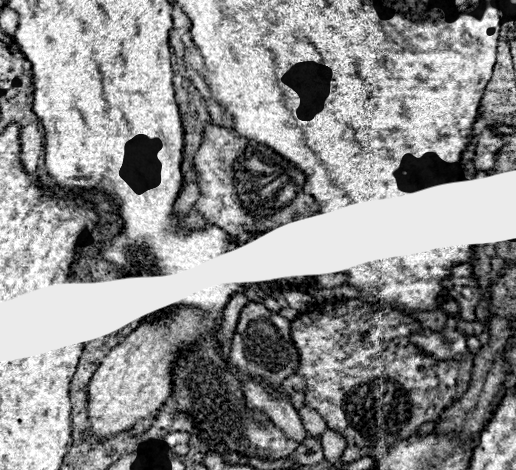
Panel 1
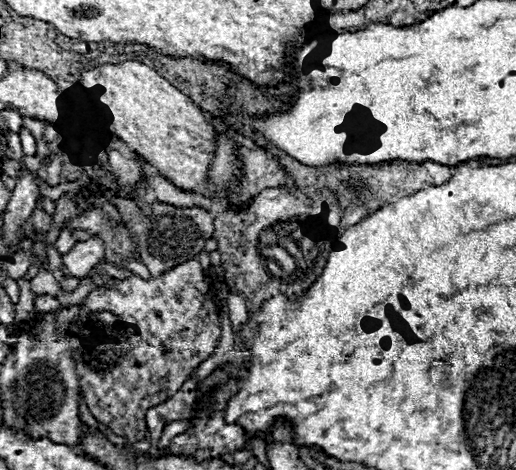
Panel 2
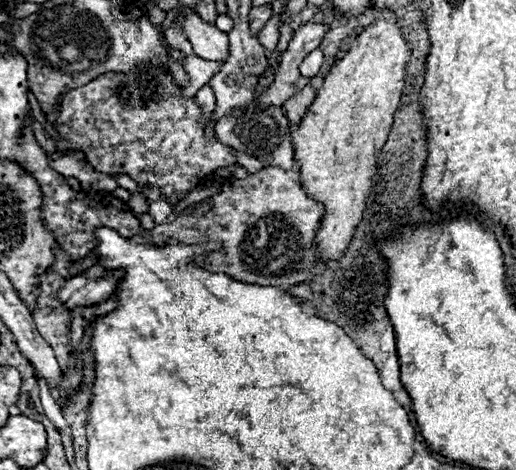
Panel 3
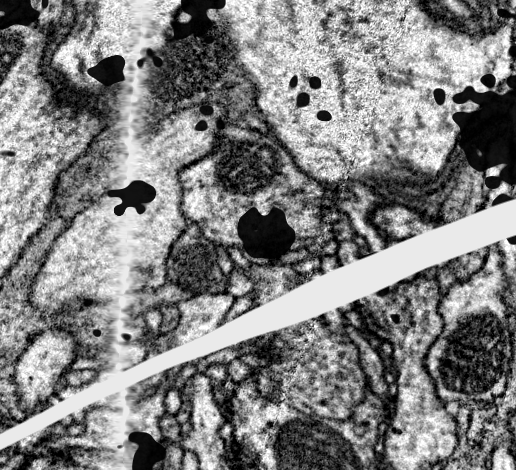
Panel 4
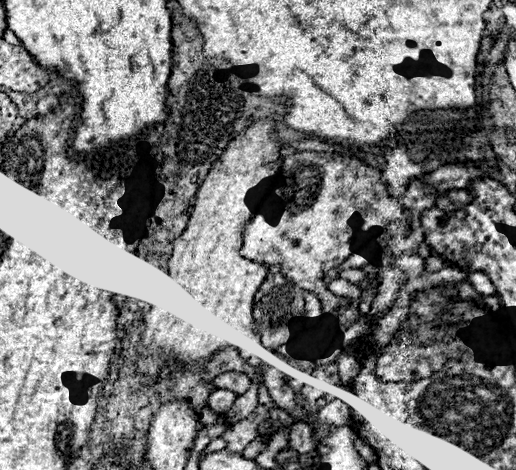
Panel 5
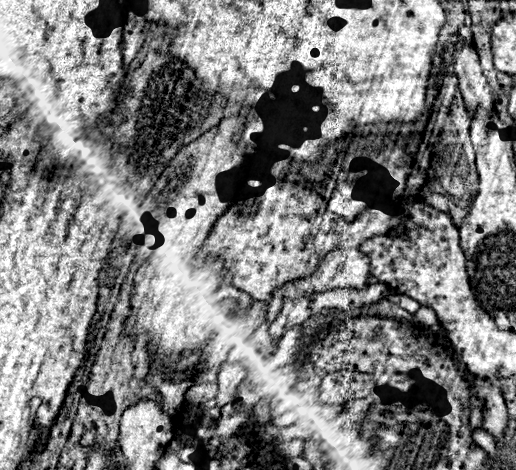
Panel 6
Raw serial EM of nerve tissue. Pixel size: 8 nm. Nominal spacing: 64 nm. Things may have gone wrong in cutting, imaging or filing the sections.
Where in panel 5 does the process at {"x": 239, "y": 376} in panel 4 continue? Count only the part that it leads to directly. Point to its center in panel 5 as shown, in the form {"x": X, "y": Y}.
{"x": 349, "y": 366}

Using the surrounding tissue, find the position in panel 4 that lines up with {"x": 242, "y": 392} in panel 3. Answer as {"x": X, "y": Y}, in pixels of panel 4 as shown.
{"x": 348, "y": 63}

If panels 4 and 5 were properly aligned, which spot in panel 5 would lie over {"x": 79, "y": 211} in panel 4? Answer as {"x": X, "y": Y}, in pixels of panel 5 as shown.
{"x": 141, "y": 315}

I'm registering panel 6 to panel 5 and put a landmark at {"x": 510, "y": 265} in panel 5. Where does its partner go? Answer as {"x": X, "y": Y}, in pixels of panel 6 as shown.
{"x": 453, "y": 296}

